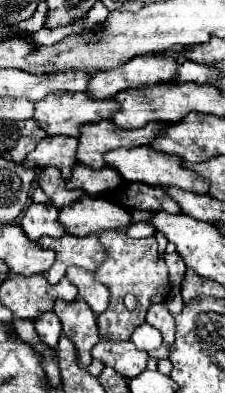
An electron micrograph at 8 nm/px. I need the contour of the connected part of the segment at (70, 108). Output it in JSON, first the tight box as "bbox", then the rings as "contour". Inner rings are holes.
{"bbox":[32,91,118,137],"contour":[[[58,91],[36,101],[32,119],[48,135],[68,135],[78,137],[78,127],[82,123],[98,123],[108,119],[118,105],[112,99],[94,101],[84,93]]]}

